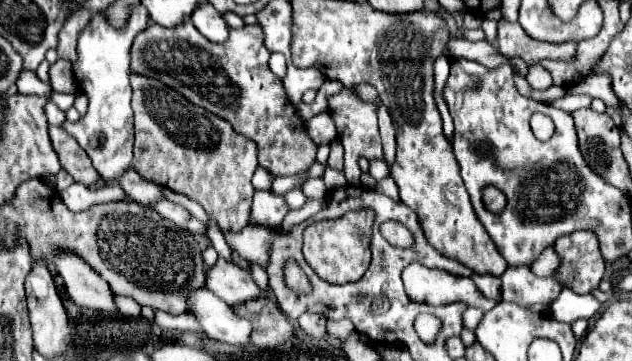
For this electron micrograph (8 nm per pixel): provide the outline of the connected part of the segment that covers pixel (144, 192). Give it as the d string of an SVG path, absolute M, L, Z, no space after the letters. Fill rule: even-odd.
M129 168L129 172L125 172L125 176L121 176L119 184L131 200L135 200L143 206L153 206L157 200L165 198L163 186L159 186L155 182L149 182L149 180L143 180L133 168Z

